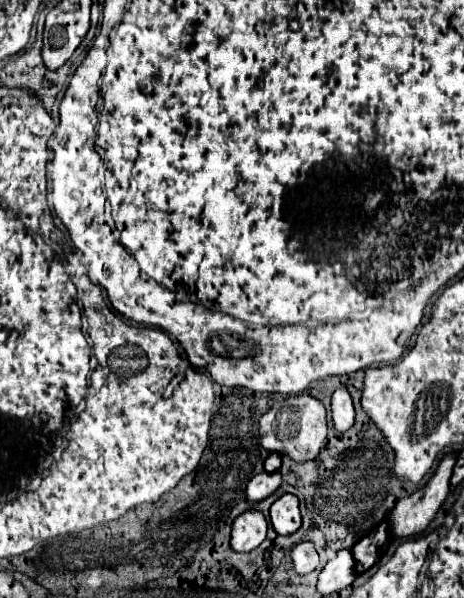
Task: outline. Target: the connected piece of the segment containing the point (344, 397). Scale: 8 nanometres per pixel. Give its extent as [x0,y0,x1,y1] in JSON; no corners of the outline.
[332,387,354,433]

